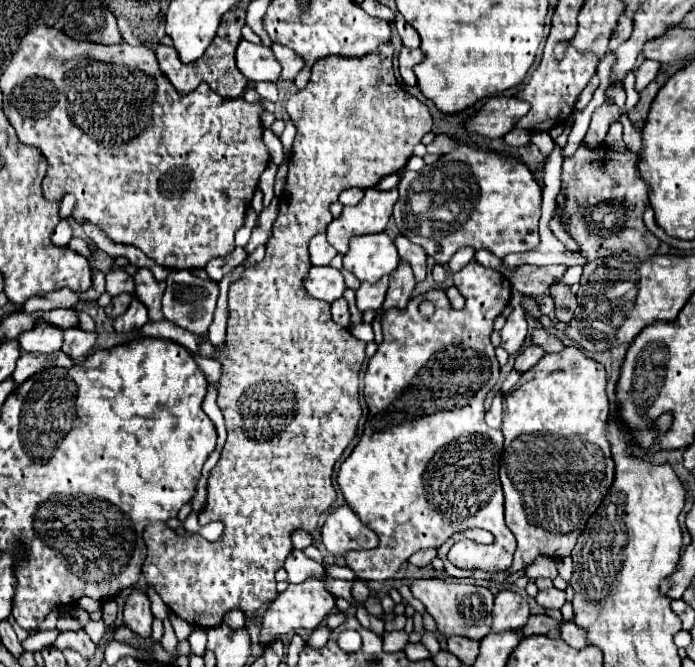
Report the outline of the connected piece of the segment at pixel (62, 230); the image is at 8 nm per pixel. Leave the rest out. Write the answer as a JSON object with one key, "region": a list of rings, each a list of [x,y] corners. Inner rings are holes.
{"region":[[[61,220],[61,222],[57,224],[57,228],[53,230],[53,234],[51,234],[51,240],[55,240],[57,246],[63,246],[63,244],[67,244],[71,238],[73,238],[73,230],[71,230],[69,222],[67,222],[67,220]]]}

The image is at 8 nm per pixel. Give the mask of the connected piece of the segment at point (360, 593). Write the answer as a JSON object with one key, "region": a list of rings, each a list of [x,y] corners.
{"region":[[[357,578],[357,580],[353,582],[351,594],[353,594],[353,598],[355,598],[357,602],[367,602],[367,598],[371,596],[371,590],[369,590],[369,586],[367,586],[367,580]]]}

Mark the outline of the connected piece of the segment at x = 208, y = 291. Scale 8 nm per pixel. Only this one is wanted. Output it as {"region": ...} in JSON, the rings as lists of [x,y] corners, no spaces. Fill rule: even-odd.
{"region":[[[171,270],[167,276],[167,288],[163,294],[163,316],[165,320],[191,330],[195,334],[205,334],[211,320],[213,320],[213,312],[215,312],[215,302],[219,296],[219,288],[217,282],[213,280],[203,280],[193,276],[193,272],[187,270]]]}

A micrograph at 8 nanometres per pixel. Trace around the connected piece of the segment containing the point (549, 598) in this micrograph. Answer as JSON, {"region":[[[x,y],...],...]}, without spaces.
{"region":[[[549,588],[549,590],[539,592],[535,596],[535,600],[543,608],[561,608],[565,604],[565,592],[563,590],[557,590],[557,588]]]}

